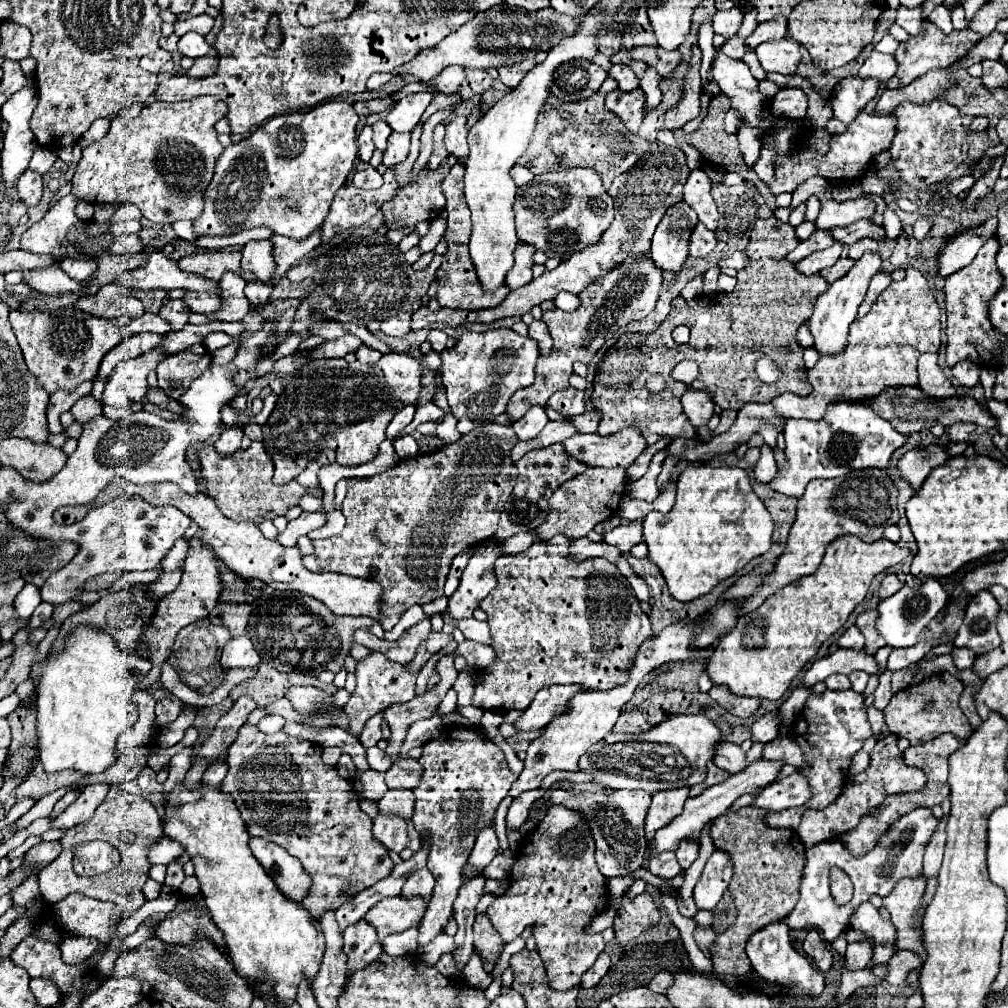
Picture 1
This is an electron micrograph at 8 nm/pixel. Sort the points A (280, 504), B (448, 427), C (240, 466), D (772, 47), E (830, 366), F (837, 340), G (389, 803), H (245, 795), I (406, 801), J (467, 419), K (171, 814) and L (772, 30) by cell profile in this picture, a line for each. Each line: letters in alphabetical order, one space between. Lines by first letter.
A C
B
D
E
F
G I
H
J
K
L

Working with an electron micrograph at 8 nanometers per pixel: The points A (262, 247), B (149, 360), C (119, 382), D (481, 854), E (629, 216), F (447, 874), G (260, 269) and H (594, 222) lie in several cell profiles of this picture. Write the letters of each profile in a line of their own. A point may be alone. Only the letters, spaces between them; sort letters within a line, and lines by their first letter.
A G
B C
D
E
F
H

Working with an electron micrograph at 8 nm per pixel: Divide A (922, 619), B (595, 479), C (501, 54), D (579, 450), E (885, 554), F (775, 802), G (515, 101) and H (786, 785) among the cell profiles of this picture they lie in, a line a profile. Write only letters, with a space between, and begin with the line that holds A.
A
B
C
D
E
F H
G

